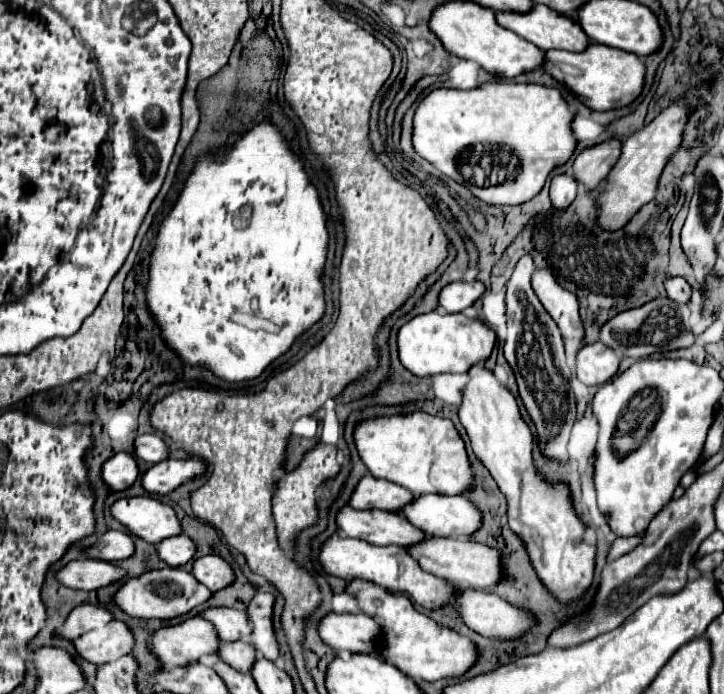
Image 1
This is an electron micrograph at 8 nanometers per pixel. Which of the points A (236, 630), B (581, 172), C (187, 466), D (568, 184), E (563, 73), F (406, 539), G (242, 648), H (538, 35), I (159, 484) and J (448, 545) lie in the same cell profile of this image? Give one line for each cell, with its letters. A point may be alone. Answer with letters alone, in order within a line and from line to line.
A
B
C I
D
E
F
G
H
J

